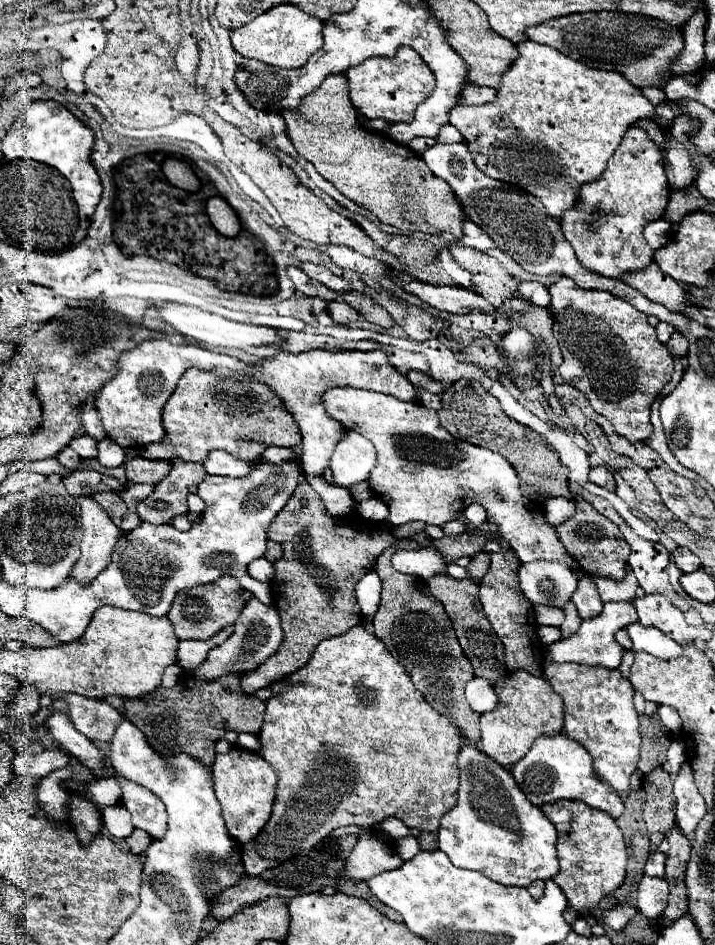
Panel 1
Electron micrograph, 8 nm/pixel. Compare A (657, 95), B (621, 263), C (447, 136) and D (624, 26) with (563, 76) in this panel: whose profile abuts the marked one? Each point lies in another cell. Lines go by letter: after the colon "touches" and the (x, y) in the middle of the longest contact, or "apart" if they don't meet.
A: touches (646, 98)
B: touches (601, 173)
C: touches (457, 130)
D: touches (583, 63)

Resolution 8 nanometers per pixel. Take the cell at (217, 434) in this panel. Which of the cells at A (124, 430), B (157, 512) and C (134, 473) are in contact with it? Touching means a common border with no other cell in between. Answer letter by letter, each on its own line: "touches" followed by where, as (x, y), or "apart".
A: touches (162, 414)
B: touches (186, 460)
C: touches (155, 459)

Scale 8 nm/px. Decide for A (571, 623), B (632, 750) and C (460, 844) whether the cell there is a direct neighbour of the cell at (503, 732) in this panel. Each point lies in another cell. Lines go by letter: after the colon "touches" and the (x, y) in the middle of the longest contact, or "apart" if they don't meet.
A: apart
B: touches (560, 697)
C: touches (493, 758)

